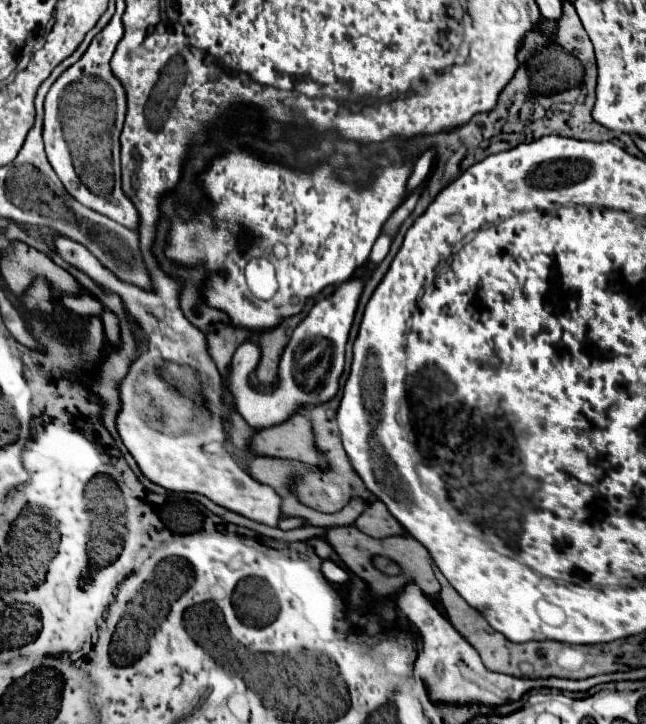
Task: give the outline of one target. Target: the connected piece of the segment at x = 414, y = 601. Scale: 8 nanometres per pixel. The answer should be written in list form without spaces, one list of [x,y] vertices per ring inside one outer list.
[[[410,581],[396,597],[400,611],[418,627],[422,637],[422,651],[416,659],[416,675],[424,679],[430,699],[442,703],[484,703],[484,705],[502,705],[506,701],[518,701],[526,691],[534,689],[534,679],[516,679],[512,675],[492,673],[482,669],[482,661],[468,661],[466,655],[476,655],[476,649],[464,641],[464,637],[450,625],[450,621],[440,615],[440,609],[432,603],[430,597],[422,593],[416,581]]]

